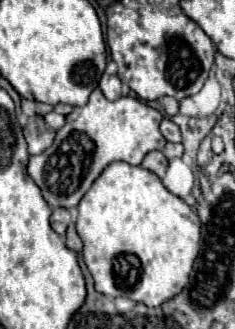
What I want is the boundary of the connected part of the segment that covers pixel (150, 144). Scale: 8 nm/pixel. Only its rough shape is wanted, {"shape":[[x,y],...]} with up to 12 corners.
{"shape":[[96,88],[28,174],[74,208],[110,162],[162,150],[162,114]]}

